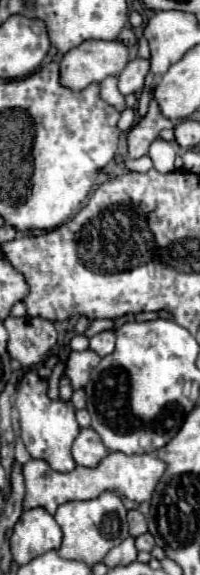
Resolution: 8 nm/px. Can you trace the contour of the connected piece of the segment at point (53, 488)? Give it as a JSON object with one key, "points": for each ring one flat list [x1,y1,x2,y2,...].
{"points":[[111,452,107,454,97,468,83,468,77,466,73,472,55,472,45,464,43,460,29,460,23,466,23,476,25,476,25,500,23,508,45,508,49,514,55,514,55,510,61,504,73,502,73,500,91,500,97,498,101,492,117,492,129,500,135,502,145,502,153,494,153,488,157,486,157,480,161,478,161,472,165,470,165,464,157,460,155,454,135,454,127,456,121,452]]}

